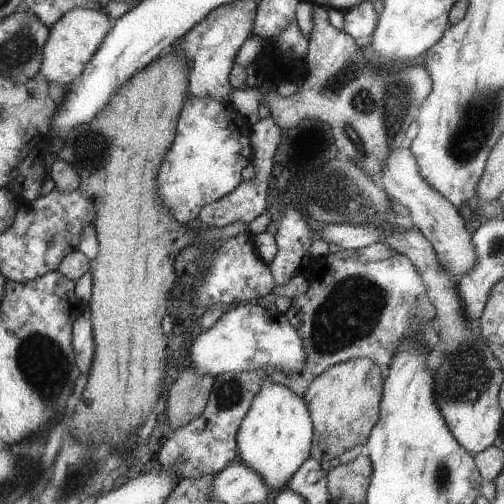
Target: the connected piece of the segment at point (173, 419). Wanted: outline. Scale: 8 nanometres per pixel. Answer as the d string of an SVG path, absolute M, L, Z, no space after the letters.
M186 368L169 390L167 417L172 432L198 418L206 408L215 378Z

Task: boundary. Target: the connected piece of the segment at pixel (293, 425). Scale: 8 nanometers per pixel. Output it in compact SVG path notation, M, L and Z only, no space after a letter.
M266 378L253 398L236 435L242 463L257 472L271 490L280 490L311 457L314 425L306 401L285 386Z

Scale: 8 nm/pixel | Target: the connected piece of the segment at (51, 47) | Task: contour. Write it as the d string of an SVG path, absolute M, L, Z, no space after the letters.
M83 8L69 10L49 28L50 36L43 50L39 78L68 86L84 72L86 63L94 56L114 23L115 20L104 11Z

